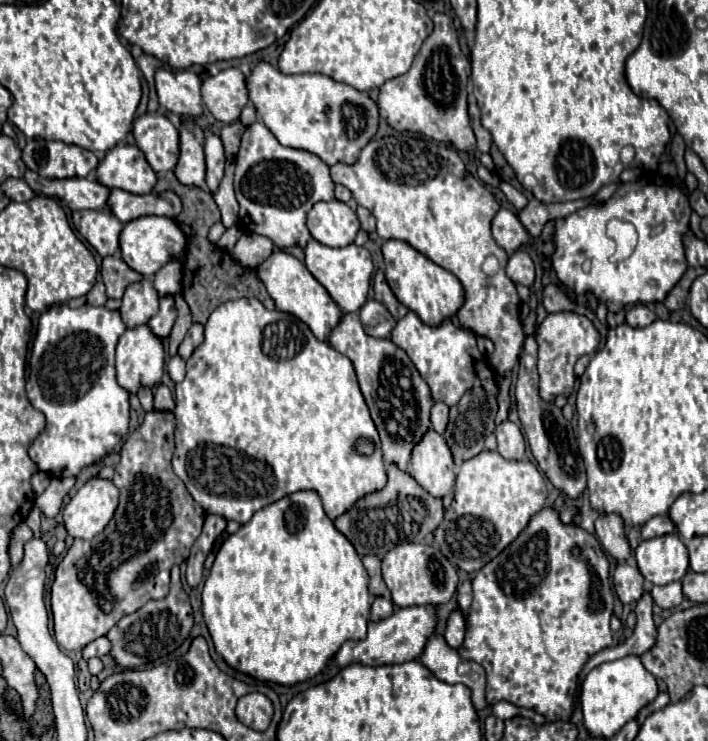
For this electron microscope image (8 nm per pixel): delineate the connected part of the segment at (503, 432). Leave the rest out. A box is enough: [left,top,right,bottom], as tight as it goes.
[496,421,526,459]

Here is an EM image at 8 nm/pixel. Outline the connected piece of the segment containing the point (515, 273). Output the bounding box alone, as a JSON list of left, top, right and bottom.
[506,249,534,287]

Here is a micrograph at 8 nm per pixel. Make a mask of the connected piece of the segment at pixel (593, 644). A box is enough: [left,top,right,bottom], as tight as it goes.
[458,507,614,721]

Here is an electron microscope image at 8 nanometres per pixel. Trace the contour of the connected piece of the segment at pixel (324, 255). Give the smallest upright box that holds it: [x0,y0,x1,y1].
[304,239,372,311]

